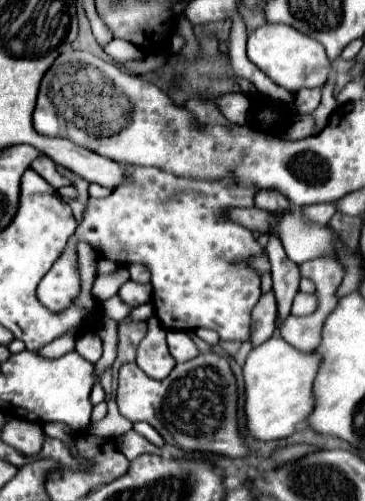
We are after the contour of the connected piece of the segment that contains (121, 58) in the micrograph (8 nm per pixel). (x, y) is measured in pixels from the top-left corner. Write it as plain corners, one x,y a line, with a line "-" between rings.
115,38
102,48
114,61
120,63
135,60
141,61
145,58
142,51
123,39

